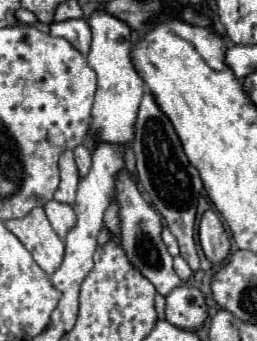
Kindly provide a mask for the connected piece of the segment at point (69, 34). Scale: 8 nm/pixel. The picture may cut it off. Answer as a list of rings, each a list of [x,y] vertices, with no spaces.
[[[65,20],[65,22],[53,22],[51,24],[51,36],[61,36],[67,42],[71,42],[83,56],[89,52],[91,44],[91,28],[89,24],[81,20]]]

